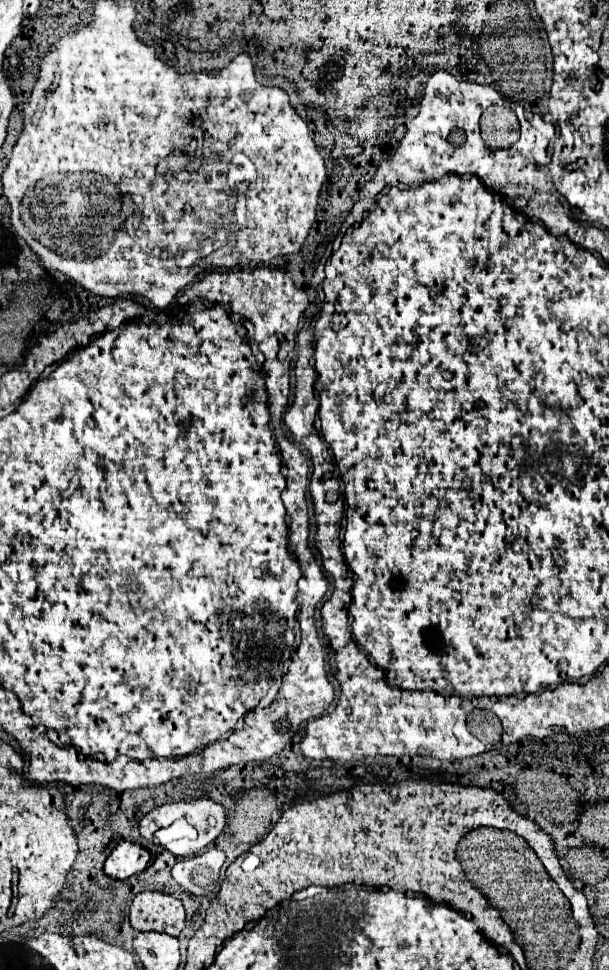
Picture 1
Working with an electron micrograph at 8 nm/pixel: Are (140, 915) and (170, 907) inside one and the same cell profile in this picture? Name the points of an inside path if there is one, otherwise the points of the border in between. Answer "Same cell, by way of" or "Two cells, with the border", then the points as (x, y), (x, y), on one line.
Same cell, by way of (145, 914), (158, 915)

